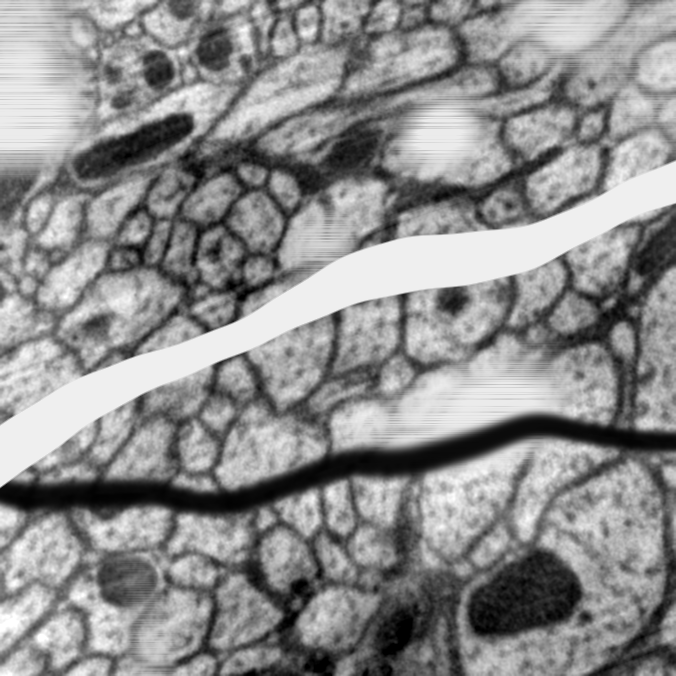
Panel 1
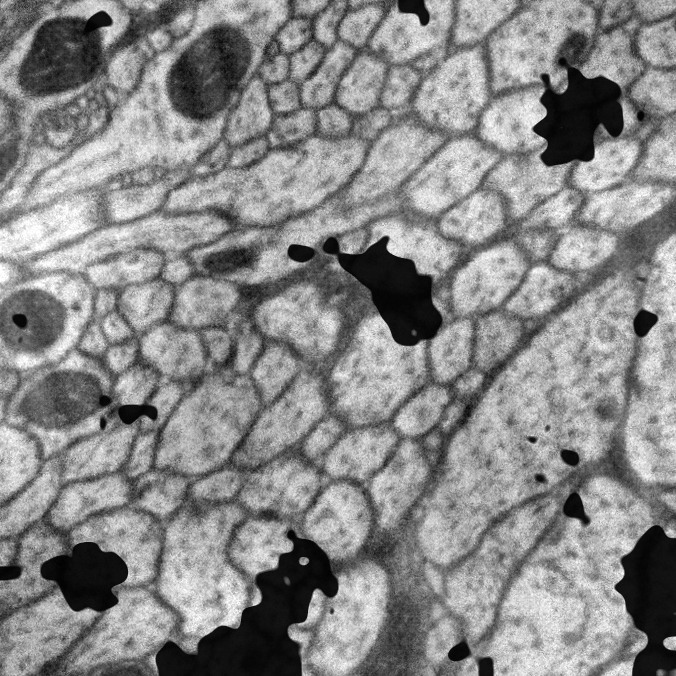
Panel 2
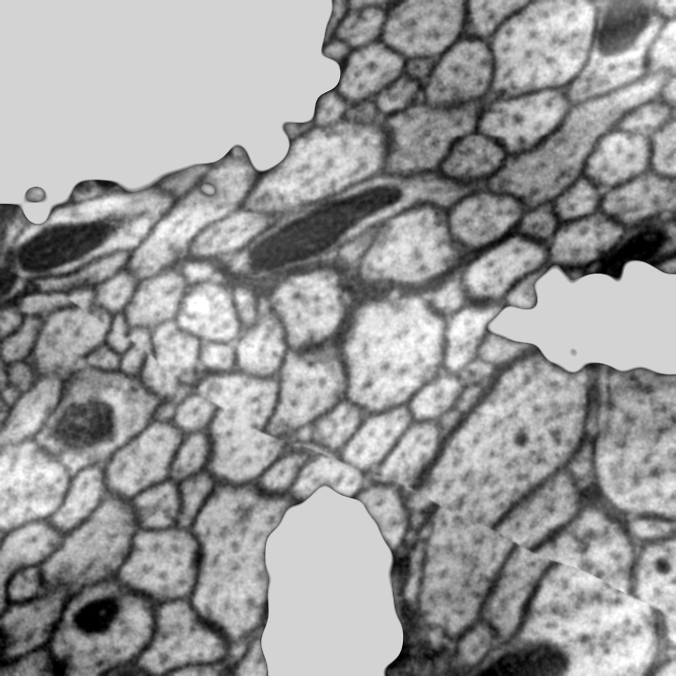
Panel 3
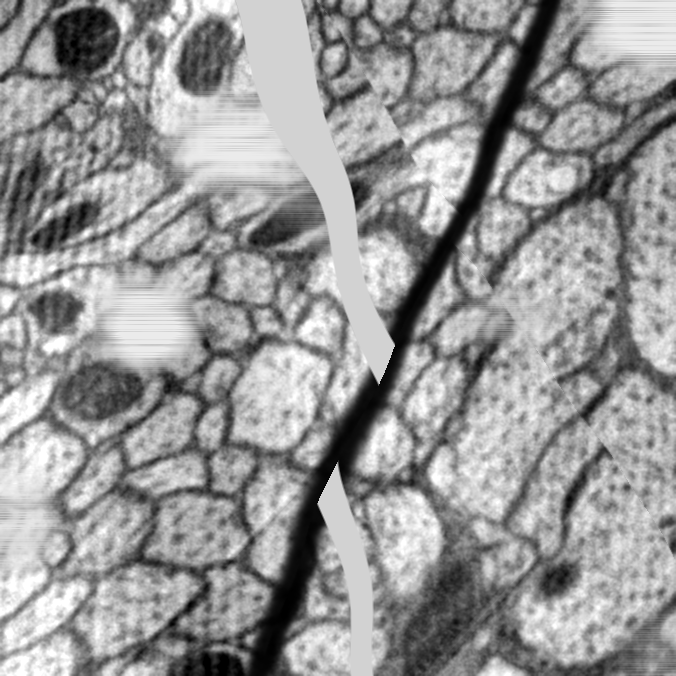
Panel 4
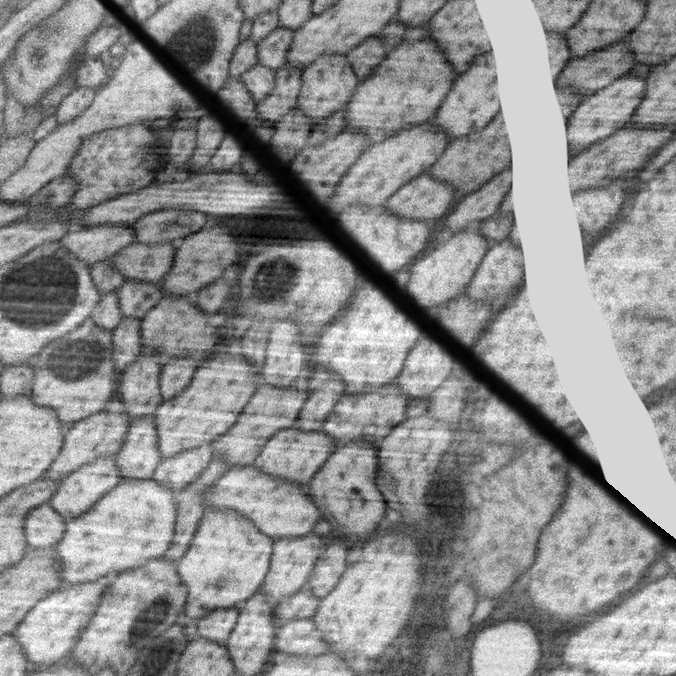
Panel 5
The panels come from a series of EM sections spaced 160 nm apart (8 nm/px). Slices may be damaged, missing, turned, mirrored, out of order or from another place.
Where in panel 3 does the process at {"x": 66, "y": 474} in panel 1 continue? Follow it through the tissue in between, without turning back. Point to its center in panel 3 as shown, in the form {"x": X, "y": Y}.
{"x": 24, "y": 547}

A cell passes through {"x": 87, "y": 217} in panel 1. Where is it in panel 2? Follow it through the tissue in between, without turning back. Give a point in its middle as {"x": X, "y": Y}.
{"x": 34, "y": 323}

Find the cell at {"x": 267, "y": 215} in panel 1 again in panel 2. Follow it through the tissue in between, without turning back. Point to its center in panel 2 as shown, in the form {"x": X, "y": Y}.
{"x": 201, "y": 302}

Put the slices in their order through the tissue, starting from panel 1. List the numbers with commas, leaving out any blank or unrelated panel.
1, 3, 4, 2, 5

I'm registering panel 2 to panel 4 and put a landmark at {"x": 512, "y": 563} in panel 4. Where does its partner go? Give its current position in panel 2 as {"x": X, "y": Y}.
{"x": 453, "y": 624}

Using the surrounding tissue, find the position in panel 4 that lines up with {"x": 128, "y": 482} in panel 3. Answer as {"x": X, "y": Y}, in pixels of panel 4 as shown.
{"x": 162, "y": 435}

